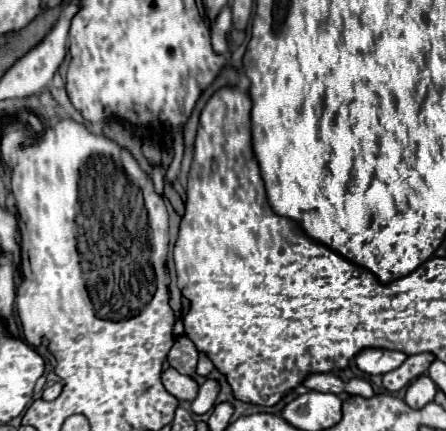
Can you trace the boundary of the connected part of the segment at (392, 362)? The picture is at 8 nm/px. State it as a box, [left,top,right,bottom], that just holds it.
[354,348,406,375]

